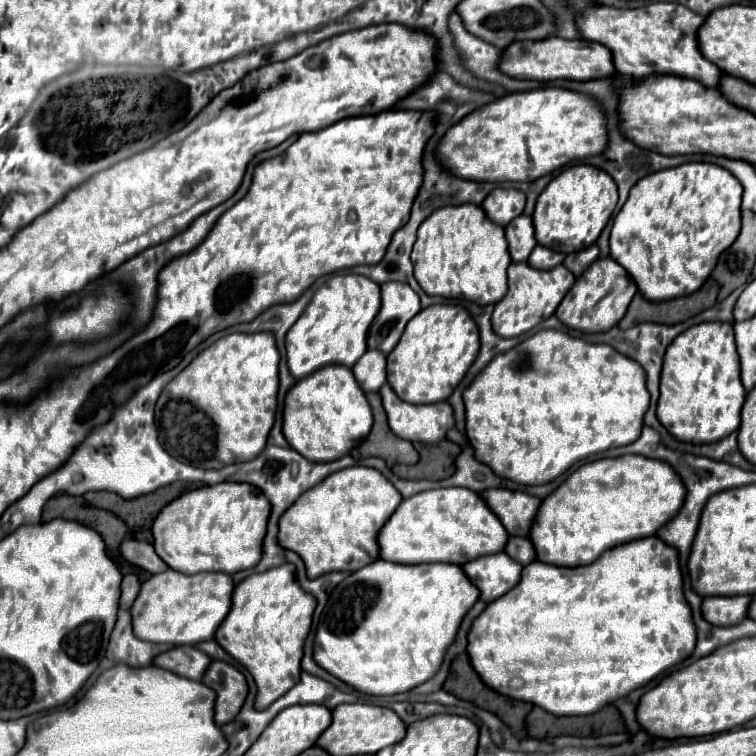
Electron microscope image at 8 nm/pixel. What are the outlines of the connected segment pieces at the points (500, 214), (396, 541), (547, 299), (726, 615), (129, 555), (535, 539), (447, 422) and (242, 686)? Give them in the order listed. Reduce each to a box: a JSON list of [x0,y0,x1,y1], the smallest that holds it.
[[481,187,525,227],[379,487,509,565],[491,263,575,337],[703,595,753,625],[121,539,169,573],[529,455,685,567],[379,385,455,445],[203,661,249,727]]

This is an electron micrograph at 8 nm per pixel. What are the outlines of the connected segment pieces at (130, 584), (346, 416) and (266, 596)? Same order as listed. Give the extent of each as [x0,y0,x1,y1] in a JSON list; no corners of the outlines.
[[119,575,141,609],[283,365,373,463],[215,563,317,709]]

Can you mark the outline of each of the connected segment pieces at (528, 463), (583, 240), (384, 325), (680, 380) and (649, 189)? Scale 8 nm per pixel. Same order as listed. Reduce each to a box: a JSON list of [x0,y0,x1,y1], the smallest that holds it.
[[463,329,649,485],[533,165,617,253],[367,281,419,355],[659,323,745,443],[609,163,743,301]]

